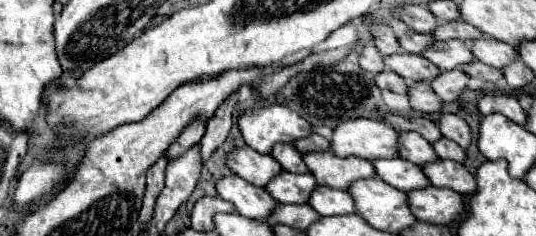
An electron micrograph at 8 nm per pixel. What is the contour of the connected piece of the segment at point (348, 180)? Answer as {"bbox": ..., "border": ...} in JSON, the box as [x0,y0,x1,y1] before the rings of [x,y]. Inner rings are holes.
{"bbox":[303,151,375,189],"border":[[[309,151],[303,153],[303,161],[309,167],[309,173],[315,177],[317,185],[327,185],[333,189],[347,189],[357,179],[375,177],[375,169],[365,159],[339,159],[331,151]]]}

